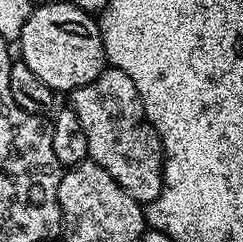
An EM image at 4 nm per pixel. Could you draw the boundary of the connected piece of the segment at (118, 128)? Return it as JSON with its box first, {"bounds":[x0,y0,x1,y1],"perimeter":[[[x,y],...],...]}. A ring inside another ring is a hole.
{"bounds":[70,67,164,202],"perimeter":[[[105,67],[94,82],[86,82],[86,86],[78,86],[70,93],[70,107],[78,114],[82,130],[86,130],[86,146],[92,161],[102,166],[130,198],[141,202],[158,198],[164,185],[164,148],[148,123],[138,90],[134,90],[129,76],[117,68]]]}

